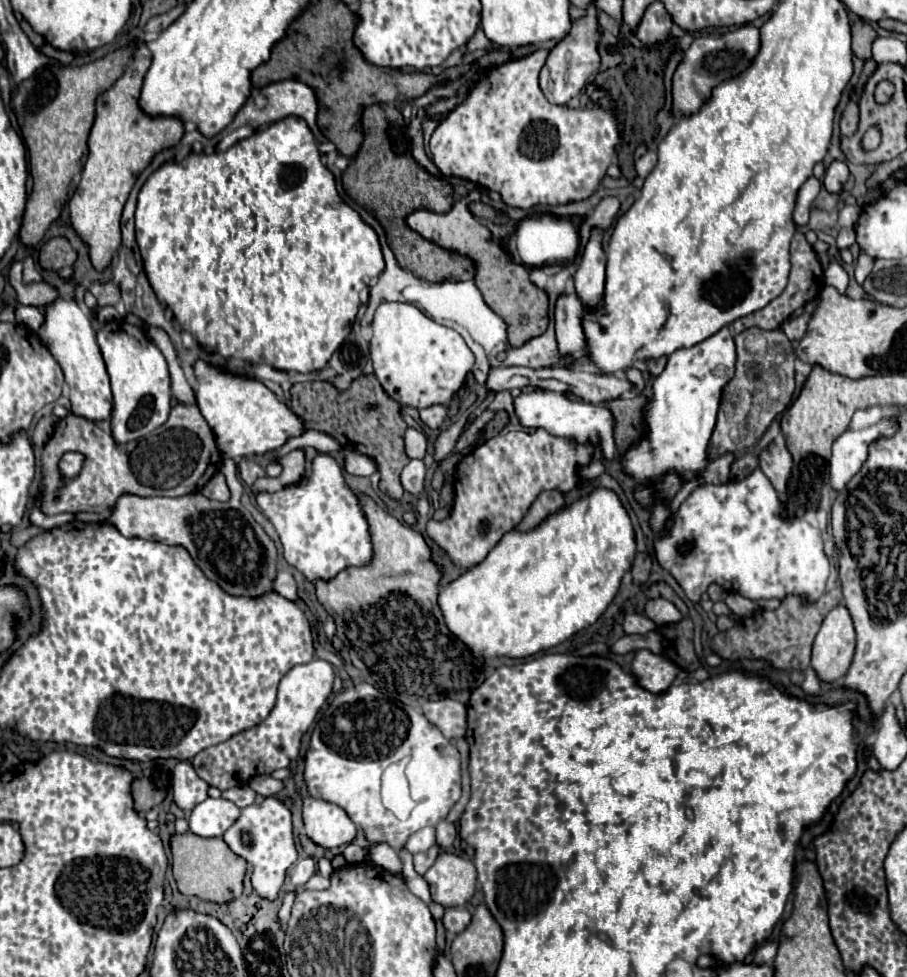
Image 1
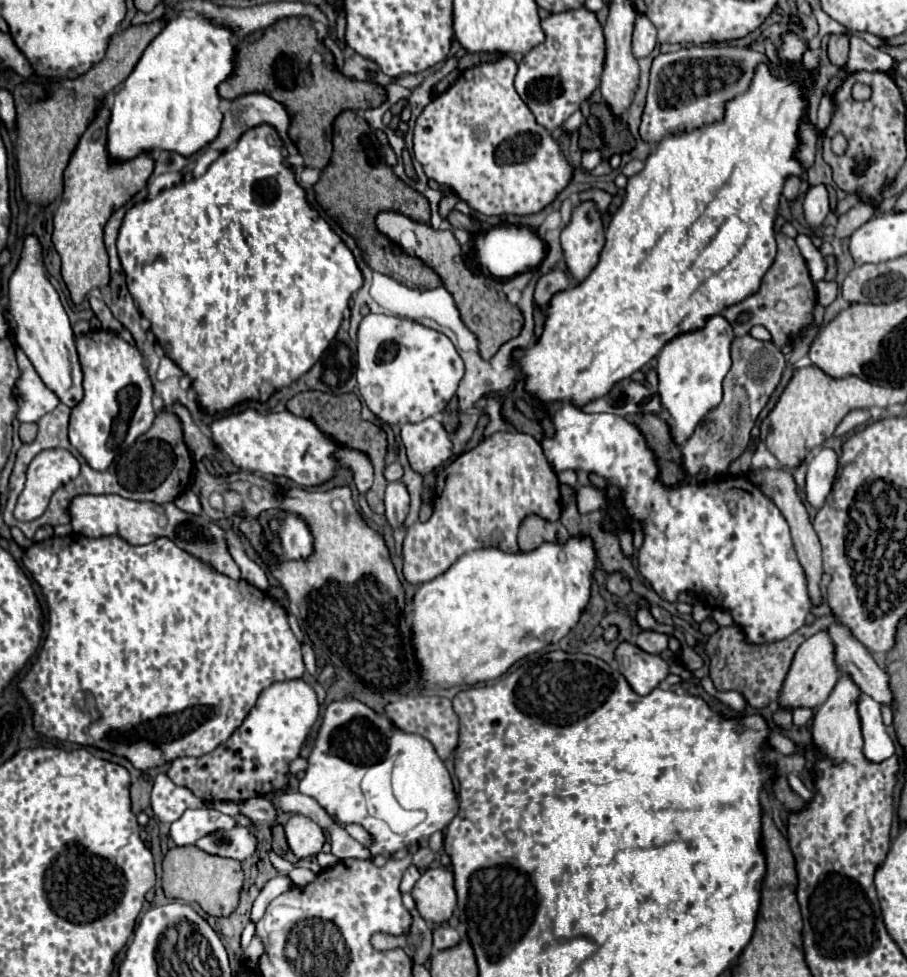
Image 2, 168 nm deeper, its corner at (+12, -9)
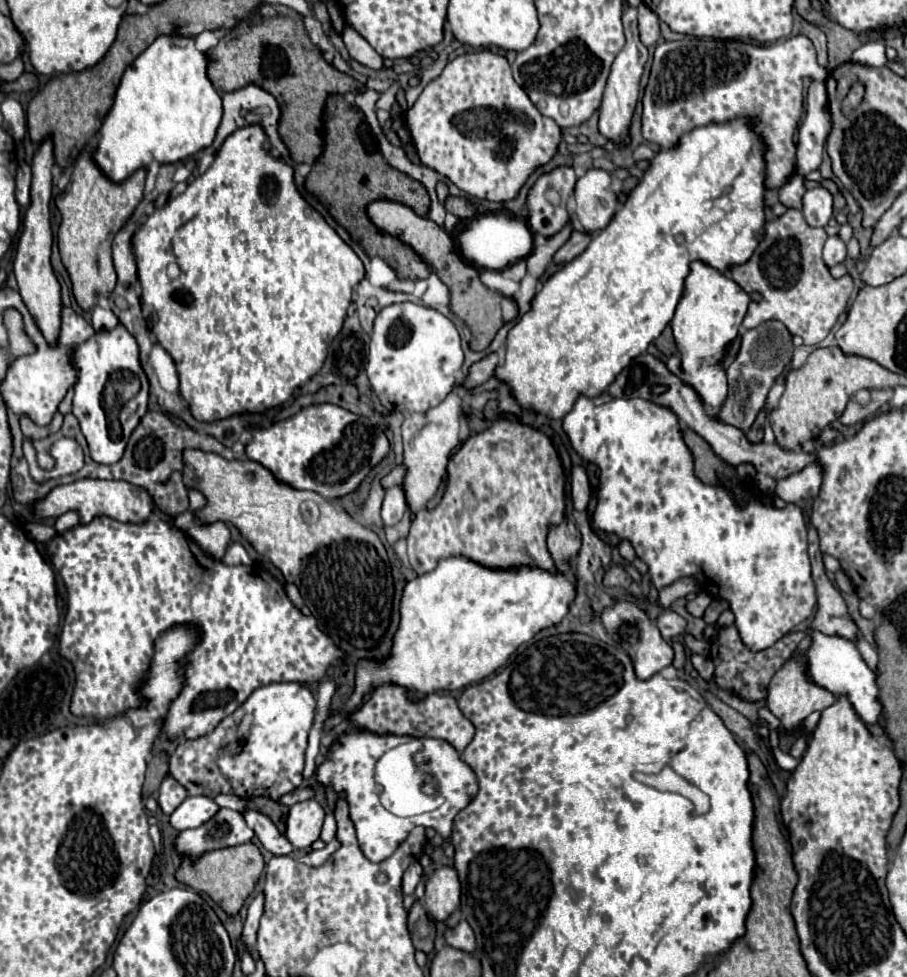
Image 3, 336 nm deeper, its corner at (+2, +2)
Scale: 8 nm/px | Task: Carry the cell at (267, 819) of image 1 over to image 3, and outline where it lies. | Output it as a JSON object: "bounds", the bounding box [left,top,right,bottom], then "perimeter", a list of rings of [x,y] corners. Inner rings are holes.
{"bounds":[176,809,254,859],"perimeter":[[[220,809],[202,827],[182,831],[176,839],[176,849],[180,855],[190,855],[192,859],[196,859],[212,849],[248,843],[252,837],[254,831],[246,825],[238,811]]]}

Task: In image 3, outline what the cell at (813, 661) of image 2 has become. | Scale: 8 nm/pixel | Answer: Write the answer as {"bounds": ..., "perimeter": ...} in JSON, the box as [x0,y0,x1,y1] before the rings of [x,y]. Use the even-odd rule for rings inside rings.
{"bounds":[766,651,836,731],"perimeter":[[[806,651],[800,655],[794,655],[770,681],[768,687],[768,699],[766,705],[770,707],[770,711],[782,721],[782,725],[786,727],[786,731],[792,731],[798,723],[802,723],[804,717],[808,717],[812,711],[822,711],[826,707],[830,707],[836,701],[836,695],[830,693],[828,689],[816,685],[810,681],[808,677],[808,661],[806,661]]]}

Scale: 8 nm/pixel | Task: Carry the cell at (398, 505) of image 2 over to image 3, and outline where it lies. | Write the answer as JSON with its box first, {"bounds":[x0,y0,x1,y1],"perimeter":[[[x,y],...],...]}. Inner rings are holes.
{"bounds":[382,485,406,527],"perimeter":[[[394,485],[386,491],[386,497],[384,497],[384,503],[382,503],[382,521],[386,527],[390,525],[396,525],[404,511],[406,511],[406,497],[404,497],[404,489],[400,485]]]}

